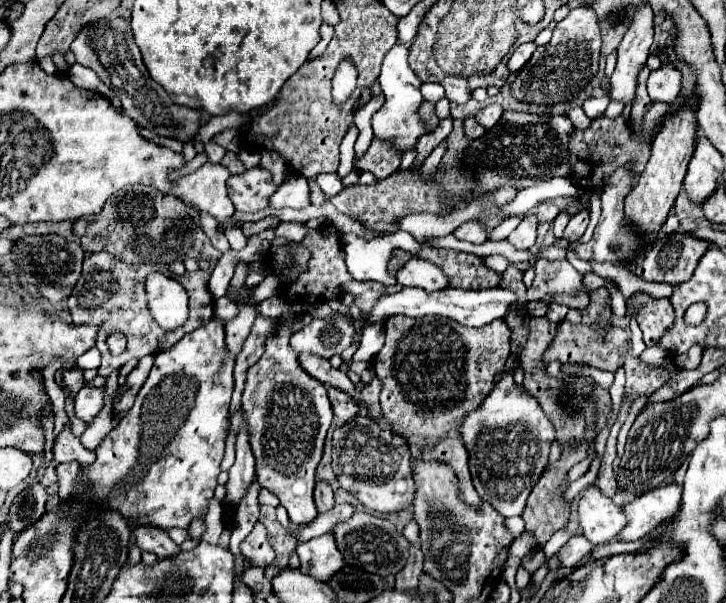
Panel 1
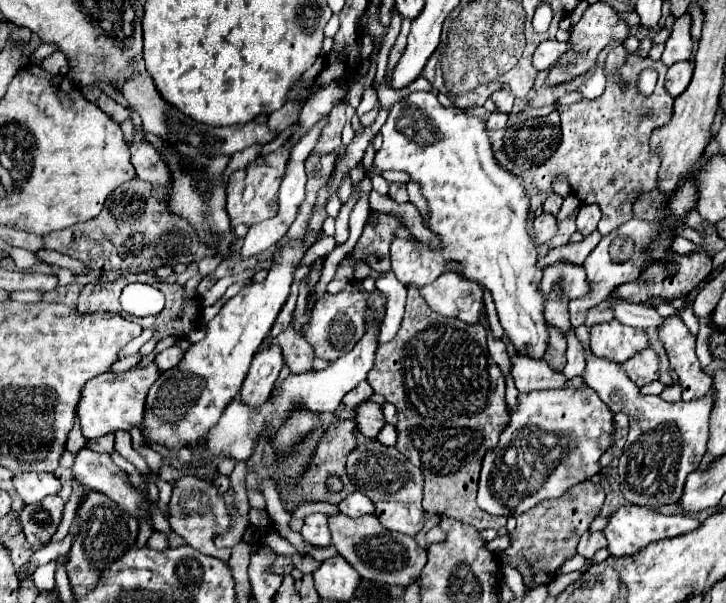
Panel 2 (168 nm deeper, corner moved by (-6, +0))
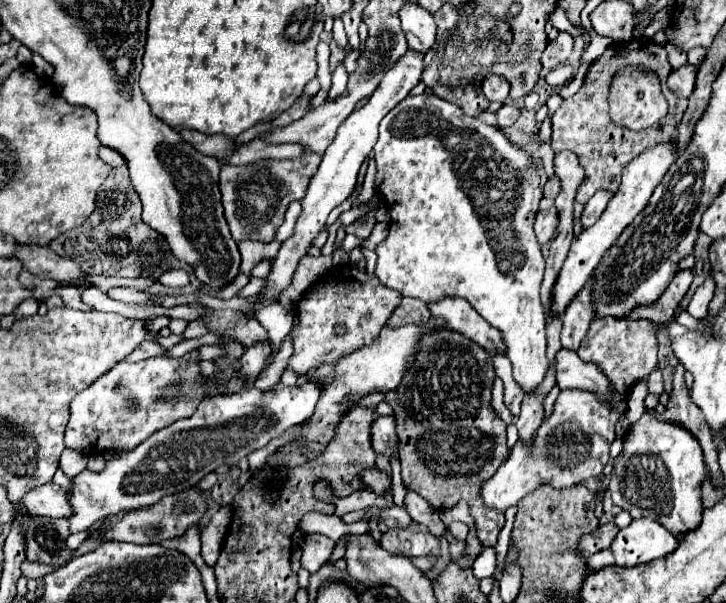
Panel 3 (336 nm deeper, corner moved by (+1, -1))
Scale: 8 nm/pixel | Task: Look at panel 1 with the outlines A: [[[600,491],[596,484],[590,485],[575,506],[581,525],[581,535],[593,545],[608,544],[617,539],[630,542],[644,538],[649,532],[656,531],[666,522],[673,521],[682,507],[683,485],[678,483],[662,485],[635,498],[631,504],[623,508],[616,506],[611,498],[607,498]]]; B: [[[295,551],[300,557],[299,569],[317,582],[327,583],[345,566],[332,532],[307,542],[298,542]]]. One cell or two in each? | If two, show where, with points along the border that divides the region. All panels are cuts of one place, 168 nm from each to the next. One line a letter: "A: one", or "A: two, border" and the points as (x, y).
A: two, border (623, 508), (622, 510), (627, 517), (627, 524), (617, 536), (618, 538)
B: one

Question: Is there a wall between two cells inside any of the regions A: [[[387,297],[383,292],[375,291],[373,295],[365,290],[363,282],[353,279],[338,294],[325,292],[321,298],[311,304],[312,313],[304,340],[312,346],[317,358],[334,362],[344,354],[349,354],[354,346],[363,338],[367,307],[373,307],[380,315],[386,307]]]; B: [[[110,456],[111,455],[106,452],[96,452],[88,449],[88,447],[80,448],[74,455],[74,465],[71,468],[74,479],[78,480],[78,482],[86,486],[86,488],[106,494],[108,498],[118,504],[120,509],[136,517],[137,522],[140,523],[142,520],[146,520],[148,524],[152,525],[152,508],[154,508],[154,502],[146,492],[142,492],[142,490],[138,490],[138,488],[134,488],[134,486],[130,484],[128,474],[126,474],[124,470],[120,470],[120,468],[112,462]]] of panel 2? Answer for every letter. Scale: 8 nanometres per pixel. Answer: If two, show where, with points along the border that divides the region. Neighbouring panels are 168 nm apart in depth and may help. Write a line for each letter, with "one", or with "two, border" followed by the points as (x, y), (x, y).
A: one
B: one

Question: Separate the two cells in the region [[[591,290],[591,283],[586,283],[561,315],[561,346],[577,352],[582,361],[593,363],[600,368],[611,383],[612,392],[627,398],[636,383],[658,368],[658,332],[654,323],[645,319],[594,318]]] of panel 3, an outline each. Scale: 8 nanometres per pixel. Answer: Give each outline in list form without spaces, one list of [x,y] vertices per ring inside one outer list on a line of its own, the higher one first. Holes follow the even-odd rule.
[[[586,283],[585,287],[577,293],[576,297],[566,307],[564,314],[561,315],[560,342],[562,348],[578,351],[585,335],[589,332],[591,321],[594,319],[591,290],[591,283]]]
[[[594,318],[576,352],[582,361],[593,363],[601,369],[611,383],[612,392],[627,398],[636,383],[658,368],[657,333],[654,323],[645,319]]]

